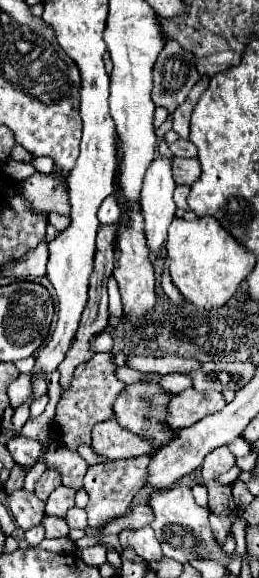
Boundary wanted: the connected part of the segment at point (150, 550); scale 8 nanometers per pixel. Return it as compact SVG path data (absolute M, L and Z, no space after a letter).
M151 527L121 531L119 533L119 543L121 543L121 549L131 547L145 561L159 561L163 557L159 541L155 539L155 533L151 531Z

